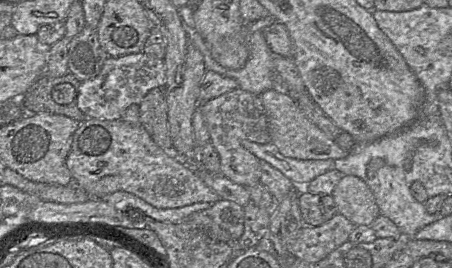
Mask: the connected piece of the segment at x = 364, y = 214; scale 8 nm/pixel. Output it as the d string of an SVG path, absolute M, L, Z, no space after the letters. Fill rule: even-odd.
M343 176L331 196L337 213L343 215L354 226L370 226L380 215L372 191L356 176Z

